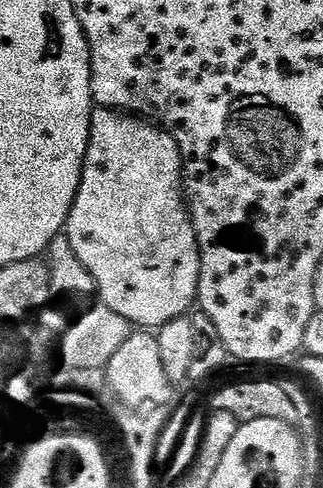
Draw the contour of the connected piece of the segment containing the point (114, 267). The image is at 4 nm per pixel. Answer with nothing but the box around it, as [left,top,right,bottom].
[64,107,201,329]

